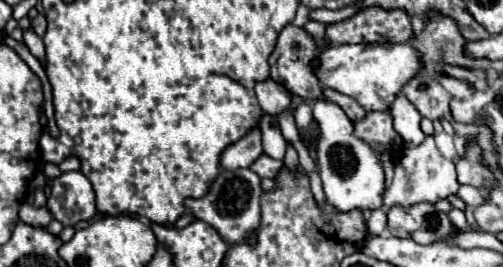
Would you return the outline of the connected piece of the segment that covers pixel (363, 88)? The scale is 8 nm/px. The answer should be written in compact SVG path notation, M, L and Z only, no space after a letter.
M359 43L339 45L321 51L317 59L317 77L329 89L353 97L367 113L385 111L401 93L401 89L421 69L421 53L411 43Z

